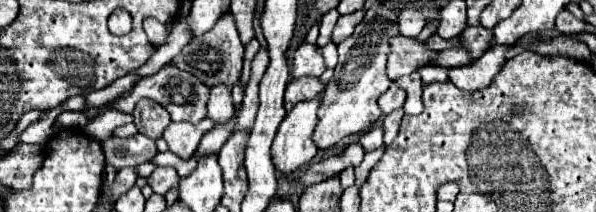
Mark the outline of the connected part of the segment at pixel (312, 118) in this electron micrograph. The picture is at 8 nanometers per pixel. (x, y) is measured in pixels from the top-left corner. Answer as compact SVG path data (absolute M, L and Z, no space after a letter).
M322 94L296 104L278 128L272 144L272 158L276 168L288 176L306 166L318 152L316 144L312 142L312 132L318 122L320 96Z

